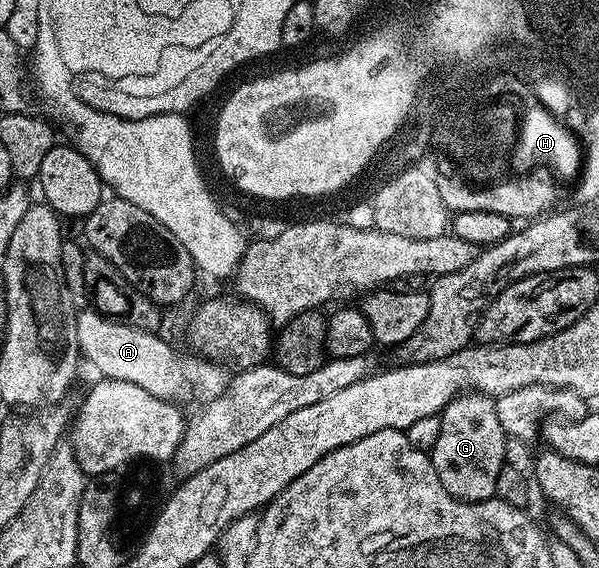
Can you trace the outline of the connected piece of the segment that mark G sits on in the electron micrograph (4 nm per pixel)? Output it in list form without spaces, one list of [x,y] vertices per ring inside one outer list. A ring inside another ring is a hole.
[[[469,390],[451,400],[439,415],[442,430],[430,453],[432,465],[450,495],[471,504],[493,499],[496,495],[498,470],[506,462],[504,440],[506,433],[498,422],[496,401],[482,392]]]

